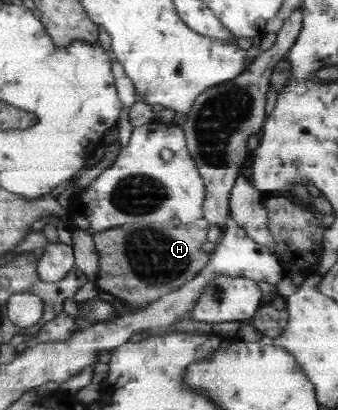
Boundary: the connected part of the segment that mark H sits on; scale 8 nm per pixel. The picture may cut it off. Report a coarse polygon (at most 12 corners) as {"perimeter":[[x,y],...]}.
{"perimeter":[[211,221],[131,223],[95,233],[92,291],[135,308],[210,265]]}

